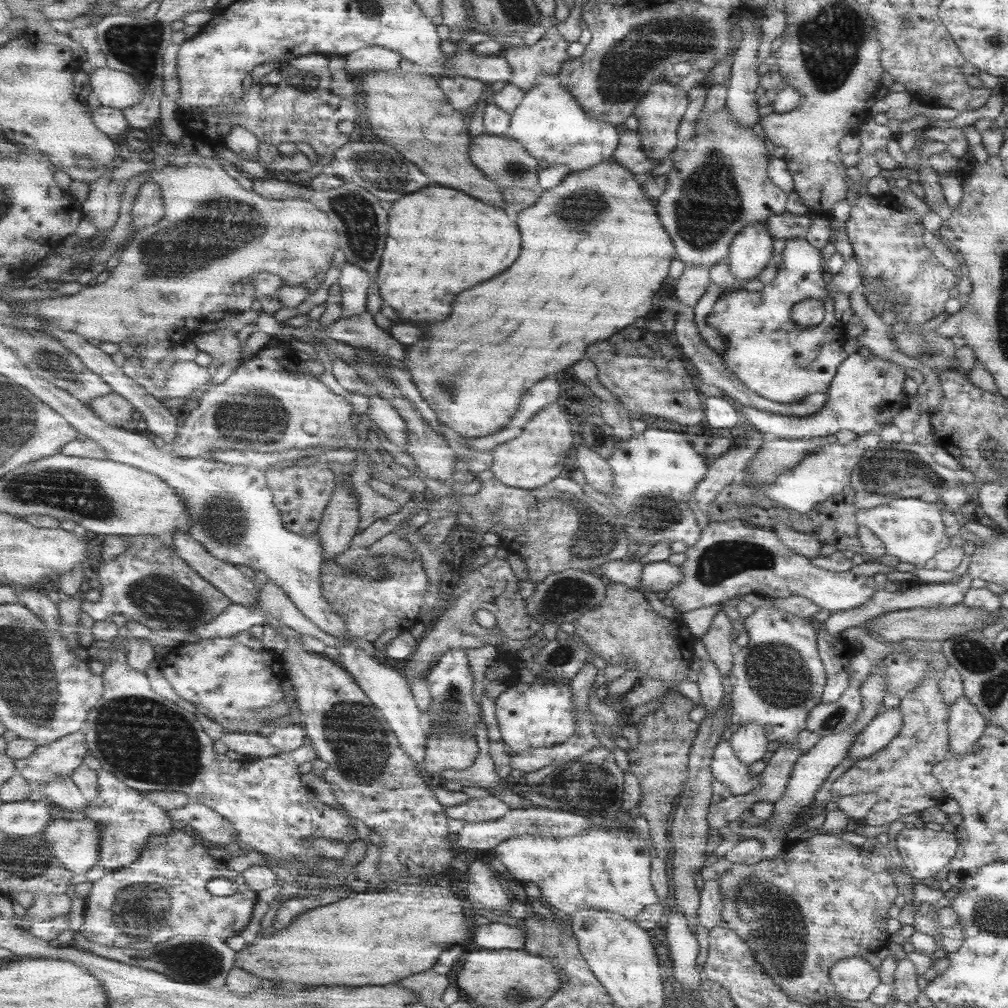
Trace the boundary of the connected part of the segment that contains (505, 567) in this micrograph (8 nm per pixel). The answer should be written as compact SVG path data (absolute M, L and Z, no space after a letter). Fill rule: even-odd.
M493 560L487 562L485 566L477 570L463 570L463 580L457 588L449 590L451 600L449 608L445 608L445 614L433 622L433 628L425 640L421 640L415 656L409 660L409 664L401 670L407 680L417 678L417 680L427 680L431 670L437 666L437 662L451 650L451 648L485 648L485 646L495 646L495 642L503 636L511 642L521 642L523 638L529 638L541 630L541 622L535 620L535 616L529 614L527 600L519 594L519 584L521 580L513 572L511 564L507 560ZM479 610L489 610L497 618L497 628L487 630L481 628L477 622L477 612Z

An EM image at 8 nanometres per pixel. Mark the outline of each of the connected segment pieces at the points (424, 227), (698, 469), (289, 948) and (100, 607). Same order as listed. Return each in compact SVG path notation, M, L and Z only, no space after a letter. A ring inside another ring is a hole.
M433 186L403 196L389 214L389 240L377 282L383 300L407 320L447 320L457 294L499 276L521 254L521 230L505 210L453 188Z
M649 428L643 434L635 434L631 440L621 442L615 456L609 460L615 472L615 500L611 506L619 514L619 522L631 534L631 542L641 540L659 542L683 542L687 548L695 548L703 540L703 532L695 512L689 510L695 486L707 478L711 462L703 458L685 434ZM661 500L661 502L659 502ZM677 510L677 512L673 512Z
M423 884L423 886L397 886L385 892L361 892L351 898L339 900L329 906L321 906L309 910L295 918L295 922L287 928L273 930L269 936L257 936L255 942L245 946L239 956L235 968L243 968L255 974L261 980L279 982L295 982L305 984L307 988L327 988L327 986L393 986L403 978L423 974L433 970L439 962L441 954L449 950L453 944L467 946L471 932L465 918L467 900L459 898L445 884Z
M119 536L127 548L111 562L99 564L97 580L103 586L103 598L99 602L85 602L83 612L89 614L95 622L109 620L113 614L123 614L129 620L149 626L153 632L171 628L171 630L197 630L205 624L217 620L231 604L229 596L217 590L207 578L201 578L191 564L183 562L175 548L165 544L165 538L157 536Z

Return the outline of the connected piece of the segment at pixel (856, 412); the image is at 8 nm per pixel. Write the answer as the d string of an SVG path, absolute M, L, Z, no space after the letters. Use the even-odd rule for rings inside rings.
M855 352L837 366L837 372L827 390L827 402L815 416L787 420L779 414L755 408L741 408L741 412L755 430L773 434L777 440L807 440L817 436L831 436L837 432L853 432L855 436L863 436L871 430L879 430L879 424L891 424L891 420L907 406L909 396L903 394L903 384L905 376L899 366L881 358L863 358Z

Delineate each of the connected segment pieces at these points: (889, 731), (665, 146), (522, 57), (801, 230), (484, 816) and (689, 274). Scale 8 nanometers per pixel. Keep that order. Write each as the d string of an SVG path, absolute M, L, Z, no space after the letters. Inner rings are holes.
M897 708L875 716L863 728L863 732L853 740L845 758L849 758L855 764L859 760L873 756L875 752L881 752L891 742L891 738L897 736L897 732L901 730L901 724L903 724L903 720L901 720L901 712Z
M657 82L651 86L651 90L647 90L647 96L643 96L643 100L639 102L639 108L635 110L635 118L639 120L639 128L637 132L643 138L643 146L647 156L655 158L655 160L663 160L669 158L675 148L681 144L677 138L679 132L679 124L687 112L689 106L689 94L687 90L679 90L679 86L671 86L671 82Z
M551 26L551 28L547 28L547 34L537 44L533 44L533 46L525 46L525 44L521 46L519 44L515 48L507 48L503 52L503 58L511 66L511 84L519 86L521 90L525 90L525 94L529 94L529 92L533 92L533 88L537 88L541 84L541 80L547 80L547 76L549 78L553 78L553 76L561 78L561 74L567 68L567 64L571 64L571 60L575 60L567 52L569 46L571 44L561 36L559 28Z
M779 214L769 216L765 220L765 228L773 242L785 242L785 240L805 240L805 234L811 226L811 214L793 216L793 214Z
M487 796L481 800L469 800L459 806L447 808L447 816L451 820L463 820L467 824L477 824L477 822L487 822L487 820L499 820L503 818L511 808L501 802L495 796Z
M685 266L685 272L675 286L677 288L675 296L683 306L697 308L697 304L703 300L703 296L707 294L711 284L713 284L713 280L711 280L709 268L693 268L693 266L687 268Z

